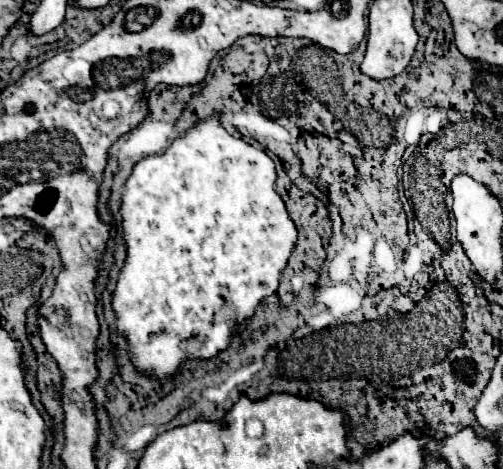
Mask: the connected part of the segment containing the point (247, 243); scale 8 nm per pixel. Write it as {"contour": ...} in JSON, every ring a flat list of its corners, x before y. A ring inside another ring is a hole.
{"contour":[[213,116,213,118,197,124,195,128,191,128,187,132,187,136,177,138,167,148,165,154,149,156,135,164,135,168,125,184,125,194,123,194,121,214,123,214,125,242,127,242,129,250,127,250,125,268,121,270,117,288,113,292,113,310,117,314,119,330,123,330,131,342,133,362,141,372,147,372,155,378,165,378,165,376,173,374,187,358,213,358,215,354,219,354,221,350,227,348,235,324,241,322,243,318,249,318,255,312,255,308,259,306,259,302,277,290,281,270,285,268,289,254,297,240,297,228,291,222,283,200,275,192,275,178,277,176,275,176,273,160,263,150,257,150,257,148,245,144,243,140,227,134,227,130,219,126,219,116]]}

